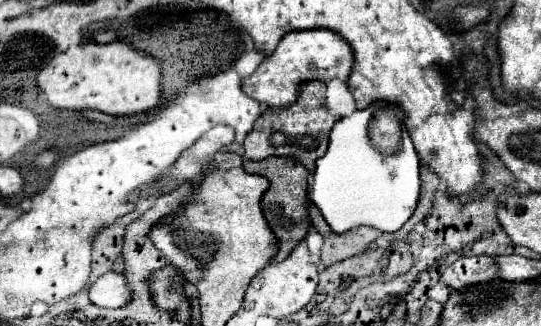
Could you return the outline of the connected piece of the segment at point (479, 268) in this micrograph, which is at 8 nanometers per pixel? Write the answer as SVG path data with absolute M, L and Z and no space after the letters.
M470 256L470 258L458 258L454 264L450 264L442 276L440 282L450 286L452 290L460 290L472 284L490 282L498 274L496 262L492 256Z

